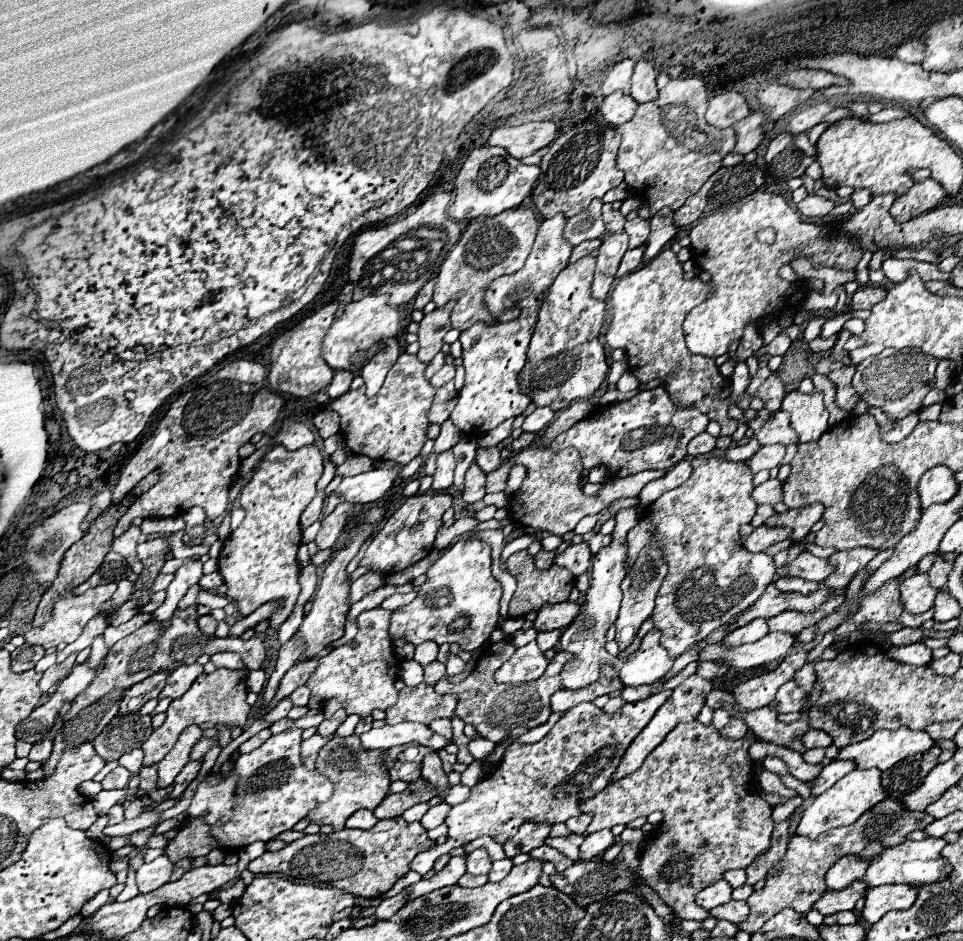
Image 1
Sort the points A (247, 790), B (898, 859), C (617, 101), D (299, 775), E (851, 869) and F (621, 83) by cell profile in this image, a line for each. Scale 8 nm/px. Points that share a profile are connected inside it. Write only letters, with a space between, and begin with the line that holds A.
A D
B
C
E
F

